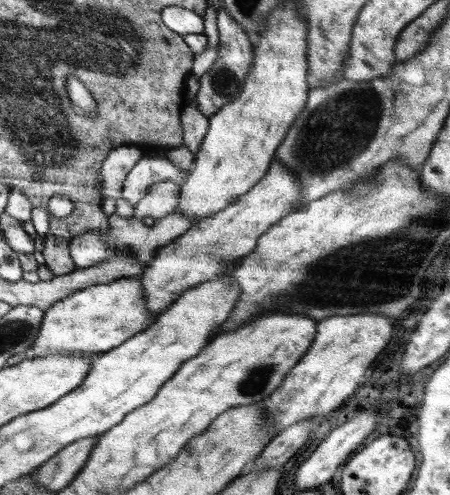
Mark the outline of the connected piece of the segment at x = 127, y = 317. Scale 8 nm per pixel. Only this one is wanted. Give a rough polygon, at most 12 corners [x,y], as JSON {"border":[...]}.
{"border":[[139,276],[44,310],[26,357],[92,356],[156,320]]}

